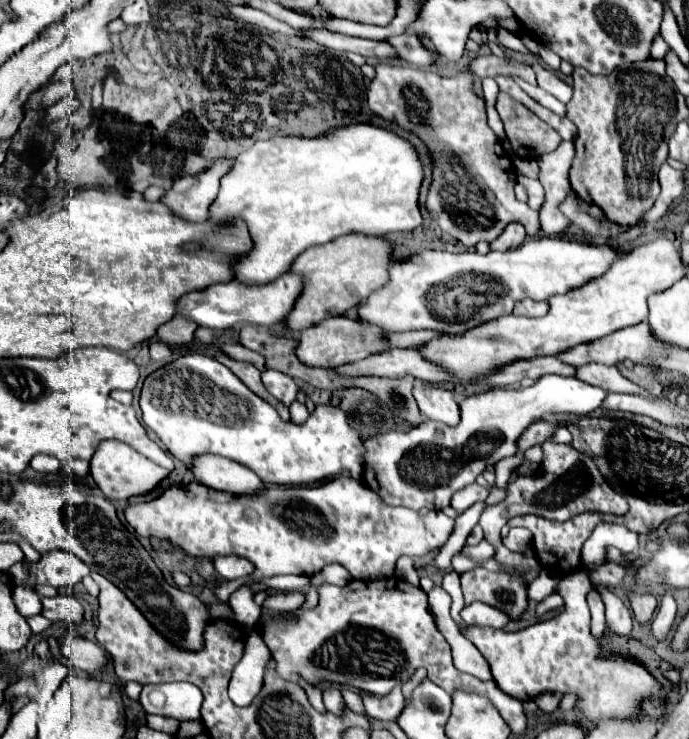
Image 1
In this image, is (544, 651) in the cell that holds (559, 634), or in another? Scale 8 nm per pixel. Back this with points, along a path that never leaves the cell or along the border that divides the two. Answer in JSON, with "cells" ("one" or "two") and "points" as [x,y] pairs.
{"cells":"one","points":[[553,646]]}

